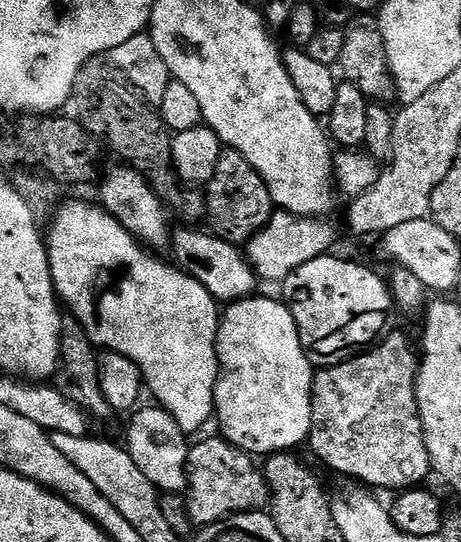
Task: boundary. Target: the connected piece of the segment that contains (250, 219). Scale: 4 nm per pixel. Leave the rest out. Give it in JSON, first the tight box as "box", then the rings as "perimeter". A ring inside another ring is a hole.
{"box":[206,148,273,247],"perimeter":[[[225,148],[218,159],[218,167],[214,167],[214,179],[206,186],[206,217],[212,220],[211,232],[221,237],[223,241],[229,241],[232,245],[240,247],[268,224],[273,212],[272,196],[262,175],[258,175],[258,171],[250,167],[248,160],[239,151]]]}

